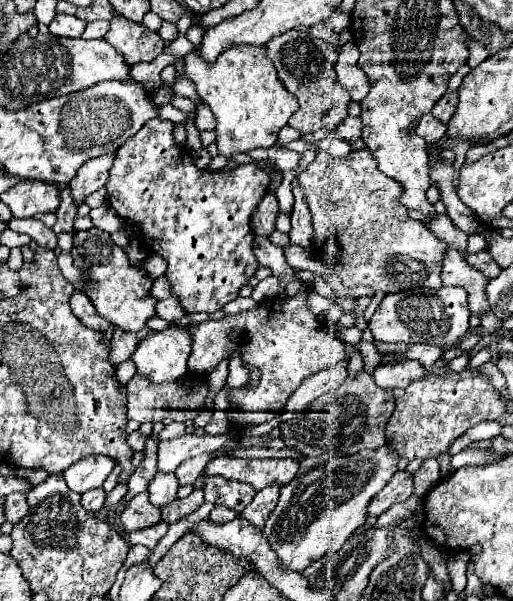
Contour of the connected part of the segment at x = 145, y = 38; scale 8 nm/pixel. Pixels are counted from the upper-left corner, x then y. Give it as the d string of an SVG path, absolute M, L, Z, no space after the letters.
M112 19L110 31L104 39L124 57L128 65L156 59L164 43L158 33L148 31L142 23L126 23L126 19Z

